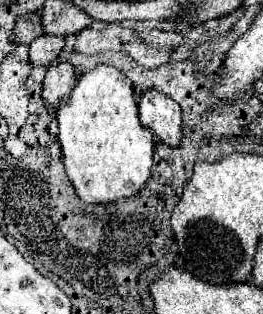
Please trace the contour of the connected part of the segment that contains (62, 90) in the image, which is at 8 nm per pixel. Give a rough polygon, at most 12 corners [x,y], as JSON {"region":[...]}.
{"region":[[56,62],[44,78],[42,98],[50,108],[68,96],[76,82],[70,62]]}

